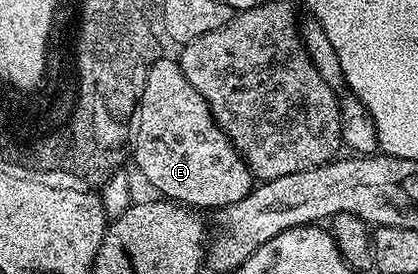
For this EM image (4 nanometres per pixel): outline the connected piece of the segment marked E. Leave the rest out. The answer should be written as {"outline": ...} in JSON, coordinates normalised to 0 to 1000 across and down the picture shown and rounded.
{"outline":[[[364,219],[333,365],[333,394],[323,405],[318,588],[323,573],[323,602],[333,613],[335,639],[380,701],[373,708],[467,770],[512,770],[541,748],[577,741],[577,726],[596,715],[605,686],[600,613],[584,595],[581,569],[565,551],[538,478],[514,445],[500,376],[490,376],[490,361],[443,288],[426,219],[390,219]]]}

